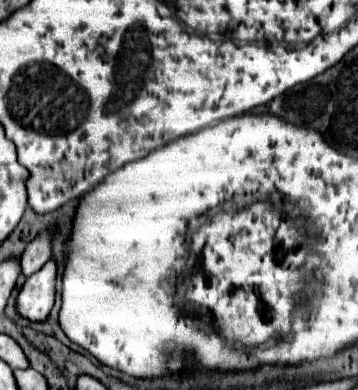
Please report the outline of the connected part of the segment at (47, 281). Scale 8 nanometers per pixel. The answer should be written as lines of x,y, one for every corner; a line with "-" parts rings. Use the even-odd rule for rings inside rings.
48,260
36,274
26,278
16,298
16,308
24,318
32,322
46,320
56,298
56,276
58,266
54,260

